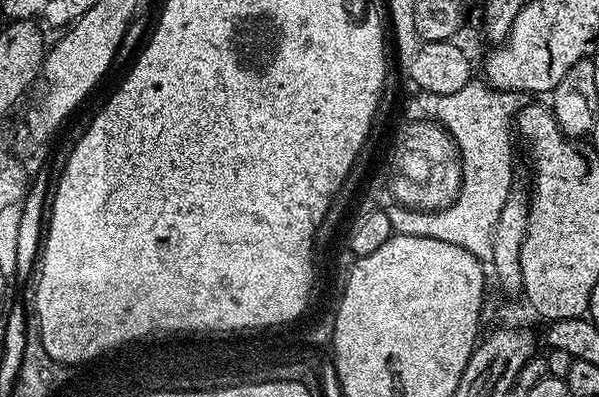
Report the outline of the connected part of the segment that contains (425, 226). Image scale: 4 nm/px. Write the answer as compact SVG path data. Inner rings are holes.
M471 80L453 94L432 94L421 91L418 101L427 107L431 114L437 118L443 118L448 126L452 127L452 133L460 140L463 146L465 169L467 177L465 179L464 195L460 195L460 202L456 207L448 210L448 214L422 214L420 217L409 218L407 214L398 212L393 218L393 231L399 234L418 235L423 238L445 240L446 243L456 244L460 248L470 251L476 258L484 260L491 257L493 232L497 226L498 216L505 206L505 201L513 189L512 183L512 125L516 114L522 108L535 105L536 96L532 93L514 92L513 90L494 90L482 80Z

